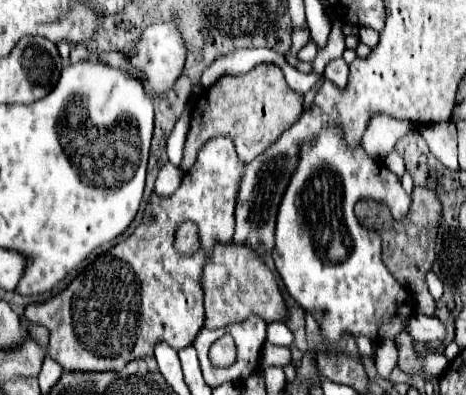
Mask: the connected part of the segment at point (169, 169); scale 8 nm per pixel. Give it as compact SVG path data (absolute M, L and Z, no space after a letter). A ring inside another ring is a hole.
M171 163L163 165L163 169L159 171L157 181L155 181L155 193L163 195L163 197L173 195L181 183L181 177L183 177L183 173L177 167L173 167Z

